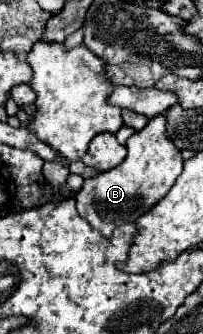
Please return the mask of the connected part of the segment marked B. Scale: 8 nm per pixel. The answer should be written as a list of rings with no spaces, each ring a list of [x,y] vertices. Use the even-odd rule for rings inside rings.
[[[163,114],[149,120],[149,124],[135,132],[127,140],[127,158],[95,178],[87,178],[81,190],[73,196],[77,202],[77,212],[83,220],[87,220],[101,236],[111,238],[113,230],[119,224],[135,222],[141,214],[151,210],[175,184],[179,174],[183,172],[181,152],[167,140],[165,136],[165,120]]]

